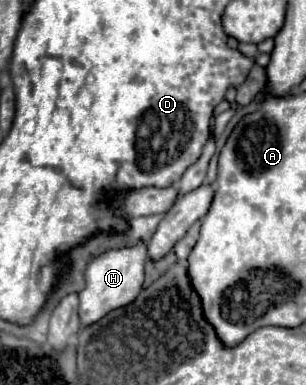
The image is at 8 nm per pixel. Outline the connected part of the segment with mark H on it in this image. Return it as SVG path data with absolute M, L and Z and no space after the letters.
M138 243L130 249L116 249L108 251L102 257L94 259L86 269L86 289L78 295L80 297L80 323L82 327L94 325L94 321L100 321L110 309L120 309L122 305L130 305L134 297L142 291L144 283L144 263L148 261L146 245Z

